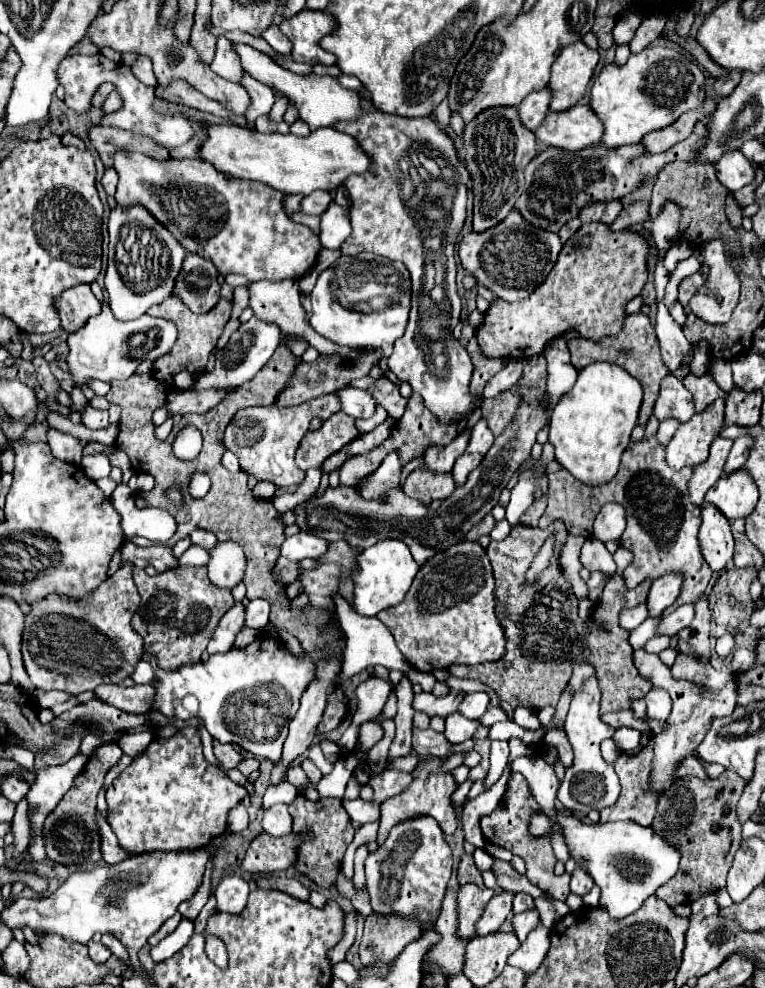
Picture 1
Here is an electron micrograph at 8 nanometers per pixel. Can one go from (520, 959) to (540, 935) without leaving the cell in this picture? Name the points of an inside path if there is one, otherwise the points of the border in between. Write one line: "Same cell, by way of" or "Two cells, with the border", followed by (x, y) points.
Same cell, by way of (532, 951)

